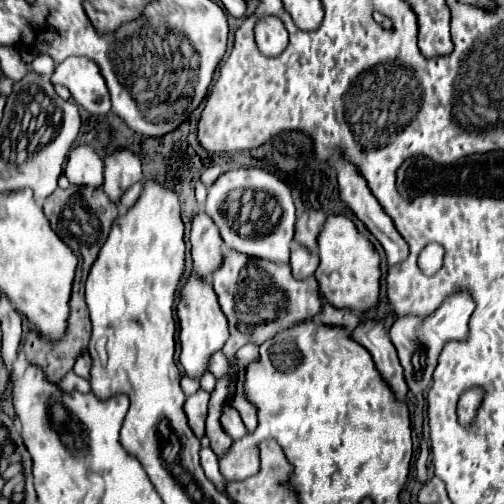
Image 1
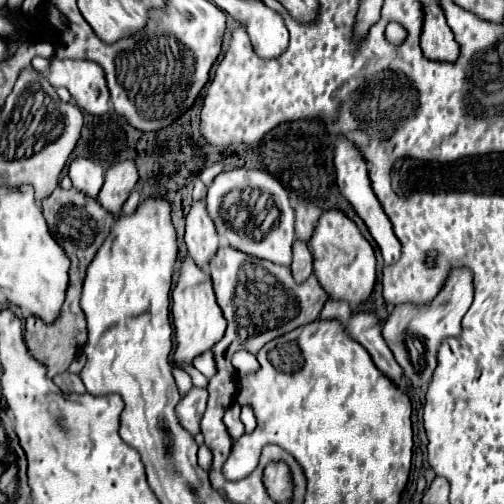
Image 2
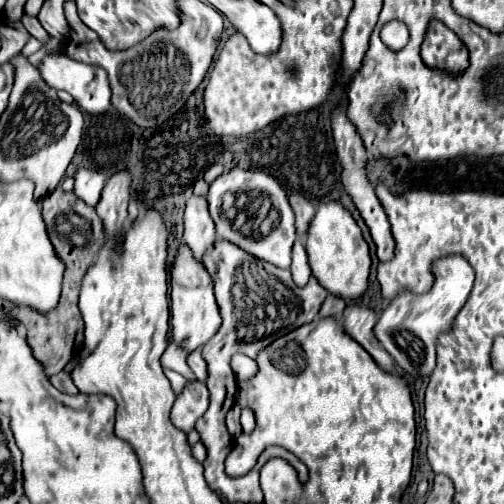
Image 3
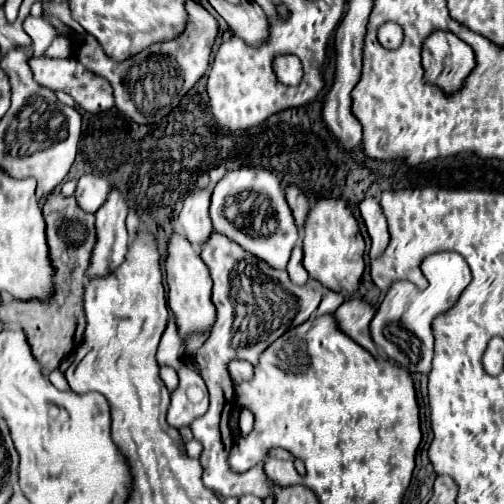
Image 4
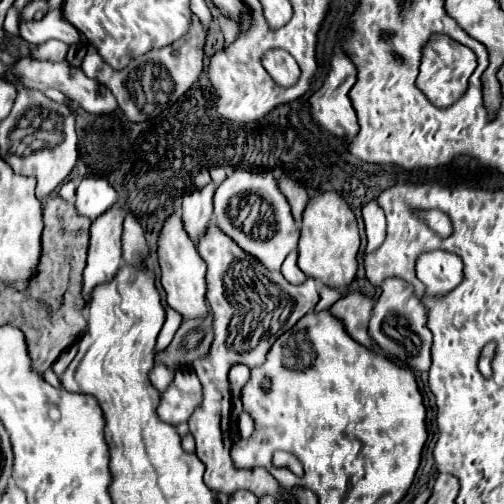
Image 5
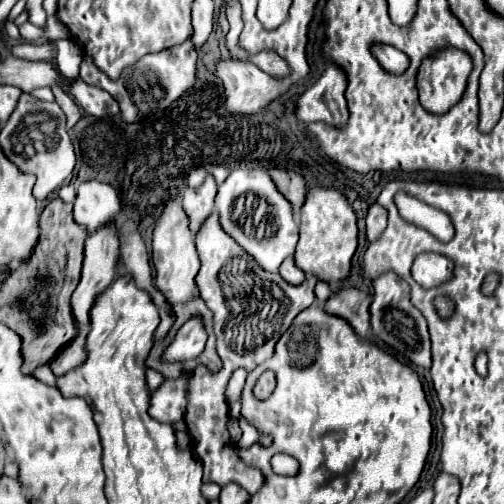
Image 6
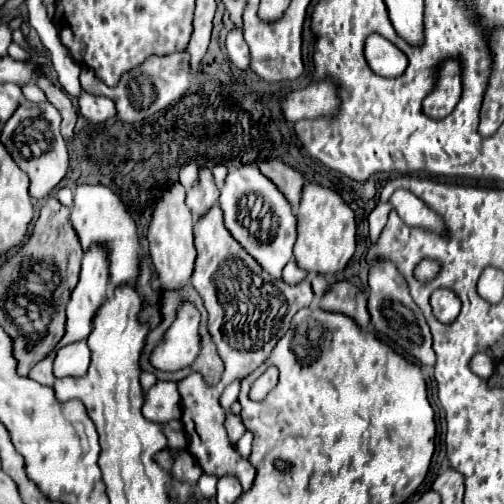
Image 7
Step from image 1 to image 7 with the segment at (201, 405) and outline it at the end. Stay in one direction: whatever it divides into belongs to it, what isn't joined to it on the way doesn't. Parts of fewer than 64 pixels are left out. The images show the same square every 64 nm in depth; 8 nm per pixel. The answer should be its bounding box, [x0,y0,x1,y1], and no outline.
[142,382,180,424]

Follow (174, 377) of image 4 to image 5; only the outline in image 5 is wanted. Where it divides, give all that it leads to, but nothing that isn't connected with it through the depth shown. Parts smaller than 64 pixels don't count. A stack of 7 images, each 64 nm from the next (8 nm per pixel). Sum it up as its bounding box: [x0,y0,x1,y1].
[150,364,174,390]

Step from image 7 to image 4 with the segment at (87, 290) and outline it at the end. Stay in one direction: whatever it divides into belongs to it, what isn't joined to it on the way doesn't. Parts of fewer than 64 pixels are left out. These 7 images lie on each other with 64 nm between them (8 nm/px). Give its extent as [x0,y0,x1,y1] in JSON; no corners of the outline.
[88,188,130,276]

